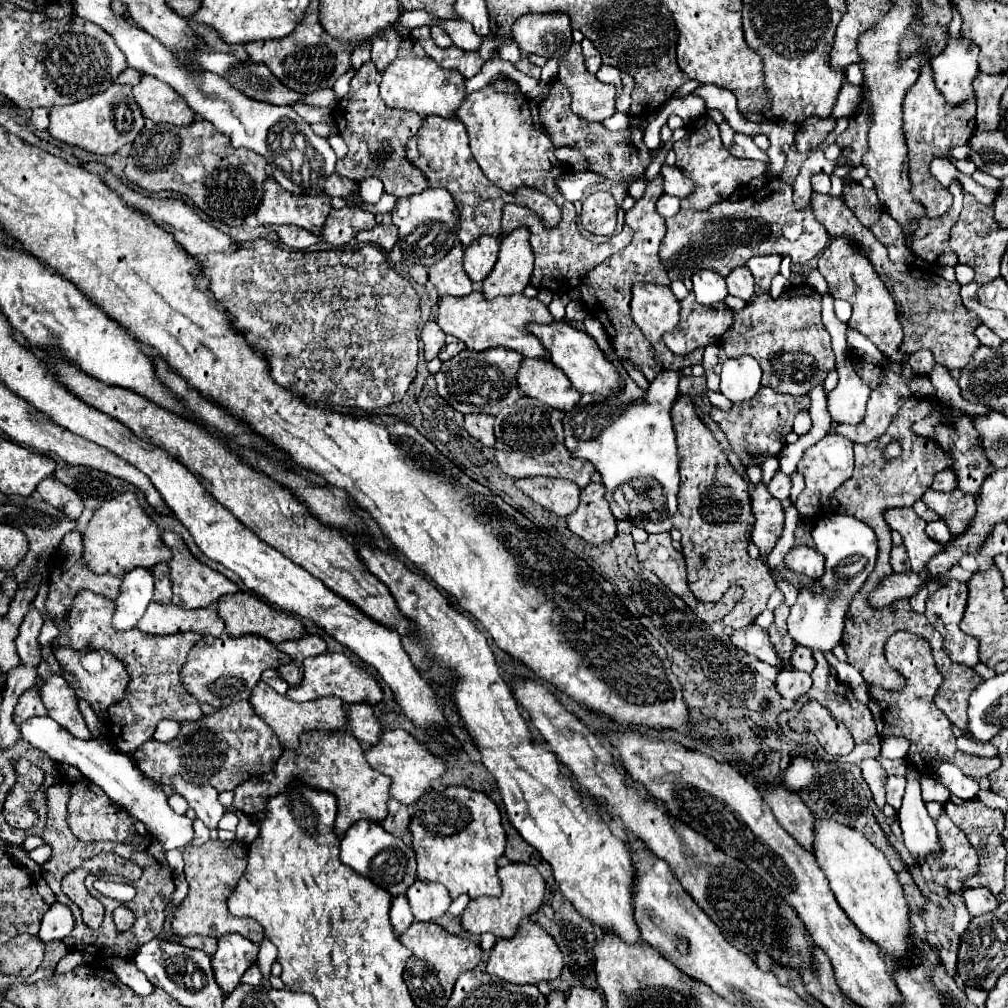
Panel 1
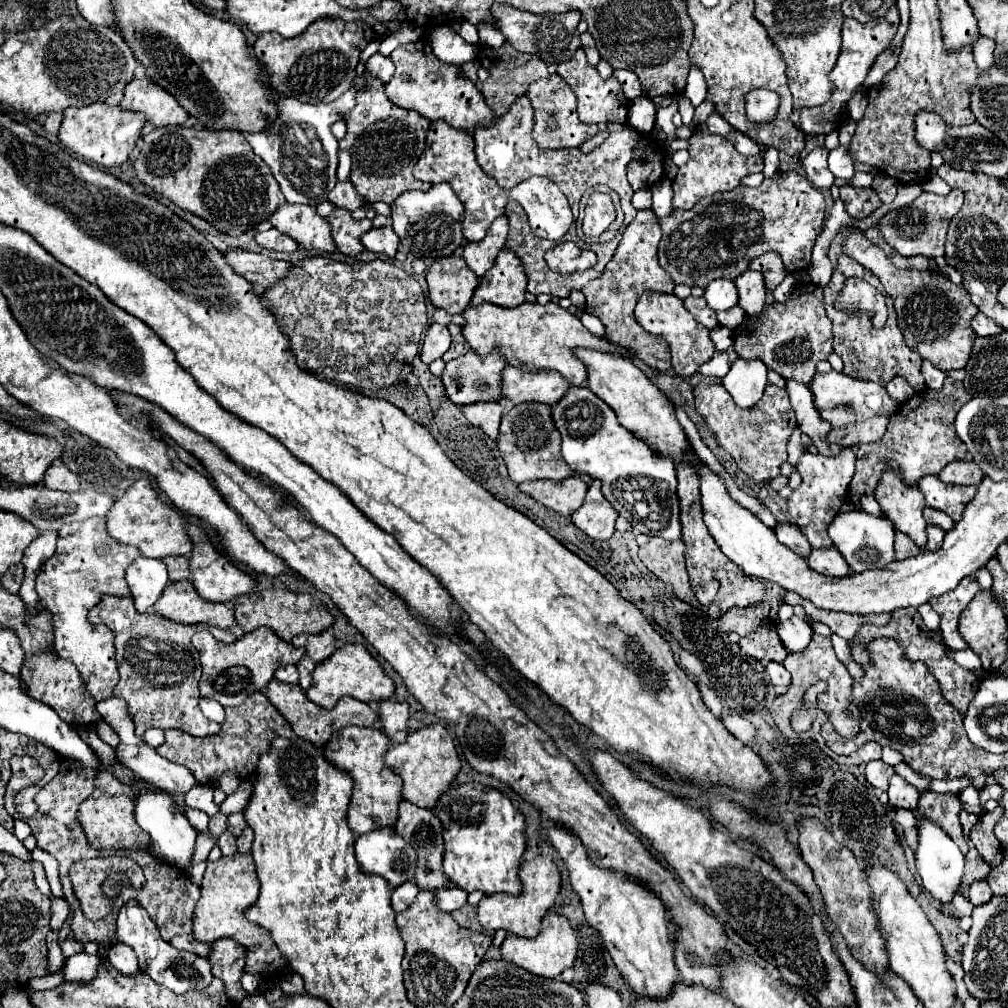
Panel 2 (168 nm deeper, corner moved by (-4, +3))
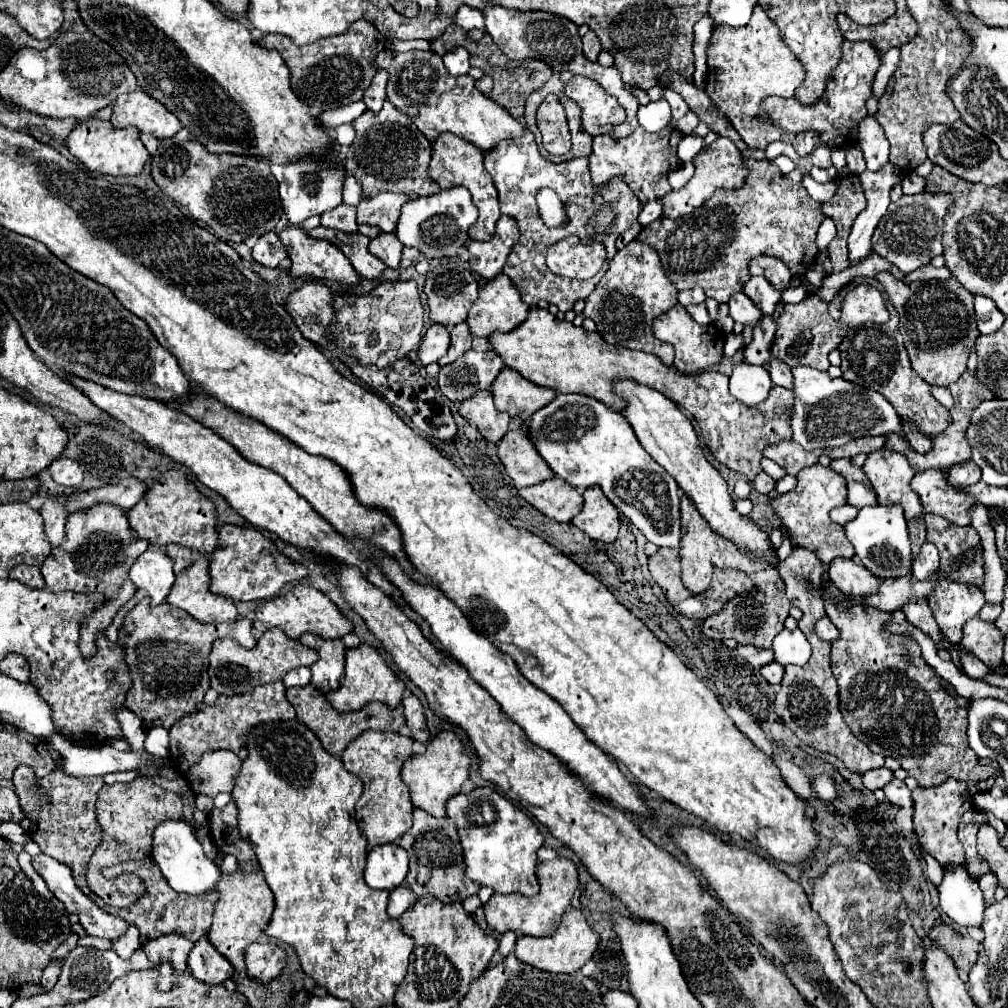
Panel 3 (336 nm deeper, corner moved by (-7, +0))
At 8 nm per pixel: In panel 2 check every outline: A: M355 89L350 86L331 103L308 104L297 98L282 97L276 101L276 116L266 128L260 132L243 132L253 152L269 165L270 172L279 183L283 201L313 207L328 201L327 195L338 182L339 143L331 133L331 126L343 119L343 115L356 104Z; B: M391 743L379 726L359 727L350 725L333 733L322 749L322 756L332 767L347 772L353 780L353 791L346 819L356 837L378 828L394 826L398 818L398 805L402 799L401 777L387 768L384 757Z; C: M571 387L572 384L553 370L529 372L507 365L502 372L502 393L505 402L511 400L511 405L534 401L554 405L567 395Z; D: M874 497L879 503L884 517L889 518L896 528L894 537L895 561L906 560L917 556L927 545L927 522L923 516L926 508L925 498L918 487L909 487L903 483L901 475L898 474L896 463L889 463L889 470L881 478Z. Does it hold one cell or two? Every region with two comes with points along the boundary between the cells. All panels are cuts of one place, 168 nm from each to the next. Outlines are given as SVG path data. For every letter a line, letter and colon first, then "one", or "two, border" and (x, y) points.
A: one
B: one
C: one
D: two, border (896, 530), (902, 531), (921, 550)

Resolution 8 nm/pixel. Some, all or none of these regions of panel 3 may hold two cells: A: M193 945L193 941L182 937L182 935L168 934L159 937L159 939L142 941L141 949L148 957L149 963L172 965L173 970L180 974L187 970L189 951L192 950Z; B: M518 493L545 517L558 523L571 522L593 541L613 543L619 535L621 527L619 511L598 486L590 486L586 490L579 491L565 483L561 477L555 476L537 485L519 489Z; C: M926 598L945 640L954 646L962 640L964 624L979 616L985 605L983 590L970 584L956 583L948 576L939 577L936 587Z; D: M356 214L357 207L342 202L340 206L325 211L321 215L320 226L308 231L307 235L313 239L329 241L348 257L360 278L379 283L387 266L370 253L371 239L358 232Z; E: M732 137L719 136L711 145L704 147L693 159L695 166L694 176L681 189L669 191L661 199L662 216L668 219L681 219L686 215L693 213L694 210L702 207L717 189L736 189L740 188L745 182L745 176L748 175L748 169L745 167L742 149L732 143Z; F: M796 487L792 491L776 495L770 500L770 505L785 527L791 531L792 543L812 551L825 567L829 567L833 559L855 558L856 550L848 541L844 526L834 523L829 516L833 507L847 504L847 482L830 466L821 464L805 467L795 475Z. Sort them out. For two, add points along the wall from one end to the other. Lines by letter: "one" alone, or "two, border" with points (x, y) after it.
A: one
B: two, border (582, 491), (582, 505), (572, 517), (571, 522)
C: one
D: two, border (320, 226), (342, 230), (345, 233), (357, 233)
E: one
F: one

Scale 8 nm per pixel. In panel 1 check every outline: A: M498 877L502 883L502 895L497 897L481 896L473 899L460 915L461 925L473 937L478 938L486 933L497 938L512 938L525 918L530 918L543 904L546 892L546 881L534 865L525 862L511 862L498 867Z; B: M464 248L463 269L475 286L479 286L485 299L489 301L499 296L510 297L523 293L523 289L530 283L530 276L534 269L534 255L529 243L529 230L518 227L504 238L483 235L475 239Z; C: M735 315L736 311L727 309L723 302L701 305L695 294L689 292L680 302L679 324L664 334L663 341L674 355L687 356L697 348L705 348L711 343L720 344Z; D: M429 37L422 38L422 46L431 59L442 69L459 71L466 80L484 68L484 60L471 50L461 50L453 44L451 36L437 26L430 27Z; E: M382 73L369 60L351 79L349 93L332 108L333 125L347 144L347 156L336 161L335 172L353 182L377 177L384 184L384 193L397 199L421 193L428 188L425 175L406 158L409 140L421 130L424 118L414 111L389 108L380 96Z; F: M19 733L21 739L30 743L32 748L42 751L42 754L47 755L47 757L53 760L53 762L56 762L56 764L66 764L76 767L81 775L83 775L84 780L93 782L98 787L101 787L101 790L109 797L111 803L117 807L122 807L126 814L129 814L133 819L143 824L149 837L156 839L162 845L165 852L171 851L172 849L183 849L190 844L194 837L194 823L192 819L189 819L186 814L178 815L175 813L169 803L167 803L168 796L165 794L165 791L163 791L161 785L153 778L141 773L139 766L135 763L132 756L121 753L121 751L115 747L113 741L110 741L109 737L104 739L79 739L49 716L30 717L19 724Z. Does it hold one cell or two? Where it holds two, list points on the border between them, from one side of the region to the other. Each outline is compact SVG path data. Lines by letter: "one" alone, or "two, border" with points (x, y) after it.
A: one
B: two, border (500, 238), (494, 265), (478, 285)
C: one
D: two, border (430, 36), (442, 49), (453, 45)
E: one
F: one

